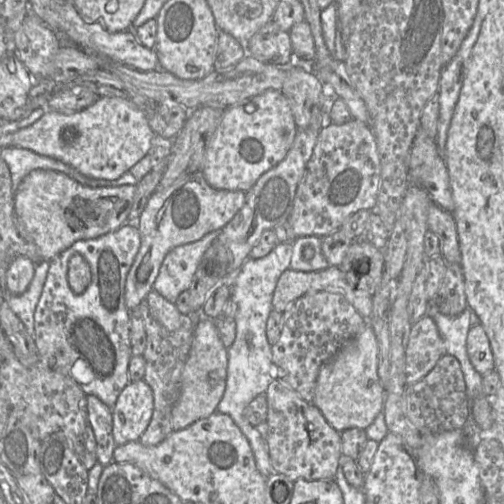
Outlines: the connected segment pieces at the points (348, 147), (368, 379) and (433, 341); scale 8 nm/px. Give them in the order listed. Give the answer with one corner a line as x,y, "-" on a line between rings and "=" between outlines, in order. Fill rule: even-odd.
352,118
335,124
330,122
322,127
306,170
294,197
293,209
288,218
295,237
324,237
338,230
345,220
362,209
373,210
380,186
381,163
374,133
368,124
=
367,324
361,333
321,366
312,404
341,433
350,428
365,430
383,411
384,399
385,388
378,376
378,344
372,326
=
426,314
411,327
406,347
405,378
407,385
425,377
446,354
445,345
433,318

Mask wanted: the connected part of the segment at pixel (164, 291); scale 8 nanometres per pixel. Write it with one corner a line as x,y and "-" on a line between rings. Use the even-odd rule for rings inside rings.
215,230
200,240
173,248
165,256
153,289
169,302
175,304
178,296
188,290
202,256
218,237

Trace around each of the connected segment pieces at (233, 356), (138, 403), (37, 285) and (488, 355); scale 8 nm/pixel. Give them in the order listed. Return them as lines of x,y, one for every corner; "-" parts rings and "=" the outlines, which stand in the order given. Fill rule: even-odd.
280,242
266,256
259,259
248,258
235,274
231,286
231,299
237,305
234,318
236,338
227,349
228,365
226,387
217,411
229,415
247,438
255,459
256,468
265,477
274,472
270,462
267,443
262,433
244,417
245,407
257,396
266,394
268,386
277,379
272,358
272,346
266,334
268,317
272,311
274,290
281,274
290,268
293,242
=
145,380
129,382
112,407
115,444
139,441
151,421
153,409
153,392
=
41,260
35,267
34,277
27,290
20,295
10,295
8,304
25,326
28,334
34,337
34,314
42,294
50,260
=
481,324
471,326
466,346
469,359
480,375
483,376
495,369
490,341

